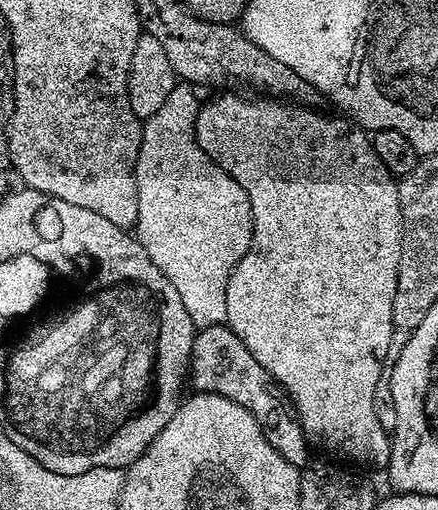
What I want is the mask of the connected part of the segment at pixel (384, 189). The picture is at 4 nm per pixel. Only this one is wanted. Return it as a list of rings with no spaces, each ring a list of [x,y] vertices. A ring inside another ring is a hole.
[[[229,92],[226,96],[217,96],[214,100],[209,100],[200,105],[197,110],[197,121],[193,127],[193,135],[197,141],[198,146],[206,152],[209,157],[215,161],[227,174],[231,174],[231,178],[235,178],[235,182],[239,182],[239,186],[243,186],[243,190],[247,194],[247,198],[251,202],[251,214],[253,215],[253,241],[247,250],[247,254],[243,254],[241,261],[233,267],[233,273],[229,275],[227,282],[227,290],[225,291],[225,301],[227,302],[227,318],[225,324],[229,327],[236,336],[241,338],[243,346],[247,346],[247,350],[251,350],[251,354],[255,354],[255,362],[259,362],[259,366],[263,366],[263,370],[267,370],[272,374],[273,379],[277,381],[278,385],[287,393],[291,399],[297,403],[295,409],[296,415],[301,421],[301,429],[305,431],[306,436],[310,441],[315,442],[321,448],[326,448],[329,452],[334,452],[337,456],[342,456],[345,461],[353,466],[360,466],[365,468],[381,468],[384,469],[389,462],[389,449],[391,447],[390,437],[387,435],[387,429],[379,426],[379,418],[377,413],[379,405],[373,399],[377,396],[377,383],[382,383],[383,372],[381,376],[381,363],[385,360],[385,355],[389,352],[389,347],[393,344],[393,335],[395,329],[393,326],[393,319],[391,318],[391,302],[395,302],[395,286],[399,278],[399,258],[401,257],[401,247],[403,246],[403,218],[401,217],[401,207],[399,206],[399,190],[397,189],[398,181],[387,170],[387,166],[383,166],[383,162],[379,162],[379,154],[375,154],[370,137],[364,131],[356,130],[352,132],[351,129],[345,128],[345,124],[341,120],[332,120],[329,116],[320,116],[320,111],[312,108],[303,108],[292,102],[282,102],[277,98],[257,98],[261,100],[248,100],[245,96],[236,96],[235,93]]]

